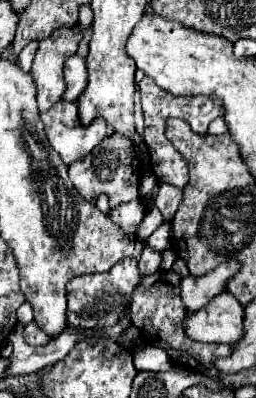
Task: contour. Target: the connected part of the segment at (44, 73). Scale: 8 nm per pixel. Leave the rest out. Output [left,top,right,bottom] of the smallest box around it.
[32,24,84,112]

